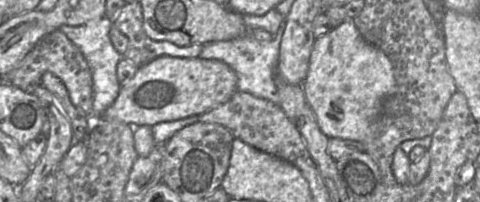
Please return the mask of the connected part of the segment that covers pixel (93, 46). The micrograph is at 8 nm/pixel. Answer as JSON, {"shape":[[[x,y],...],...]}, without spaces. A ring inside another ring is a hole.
{"shape":[[[101,17],[88,21],[79,26],[62,25],[60,30],[81,50],[87,61],[93,79],[93,109],[88,116],[89,126],[96,124],[104,112],[116,100],[121,84],[117,77],[117,65],[122,58],[111,42],[109,32],[112,21],[108,17]]]}

